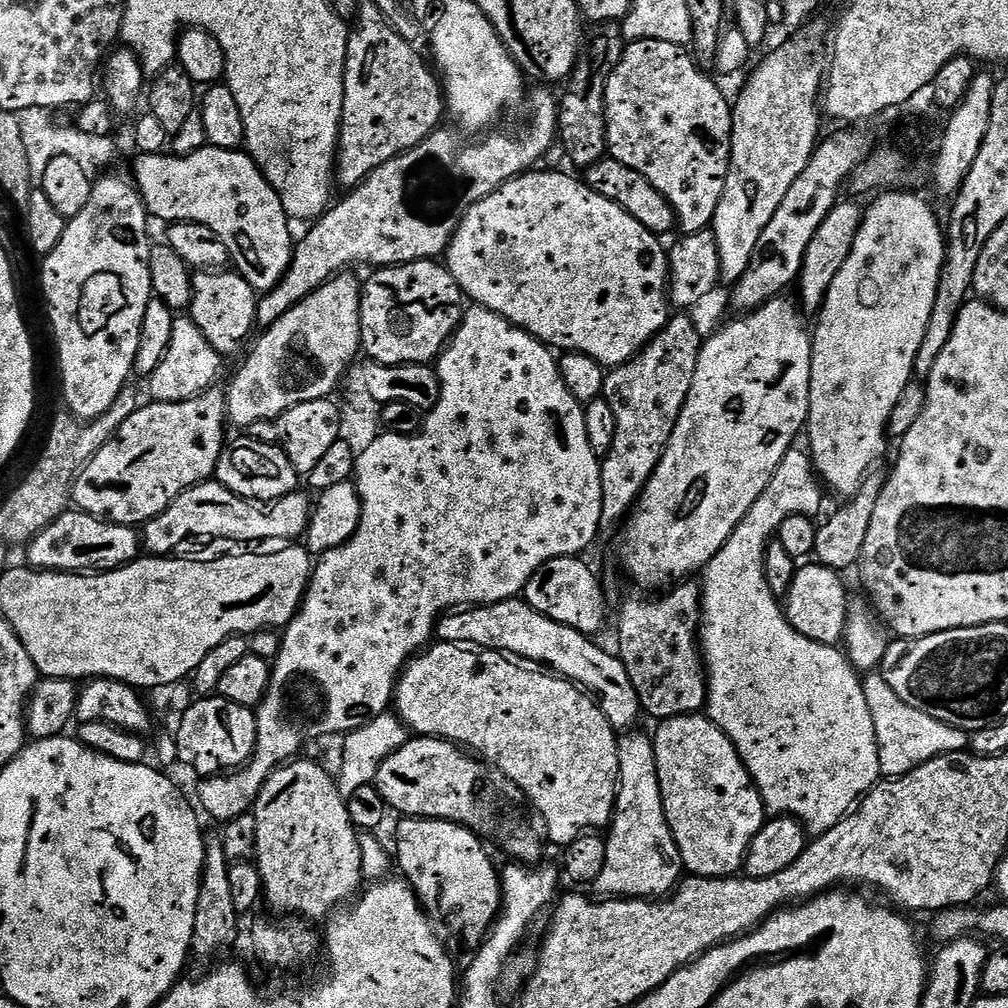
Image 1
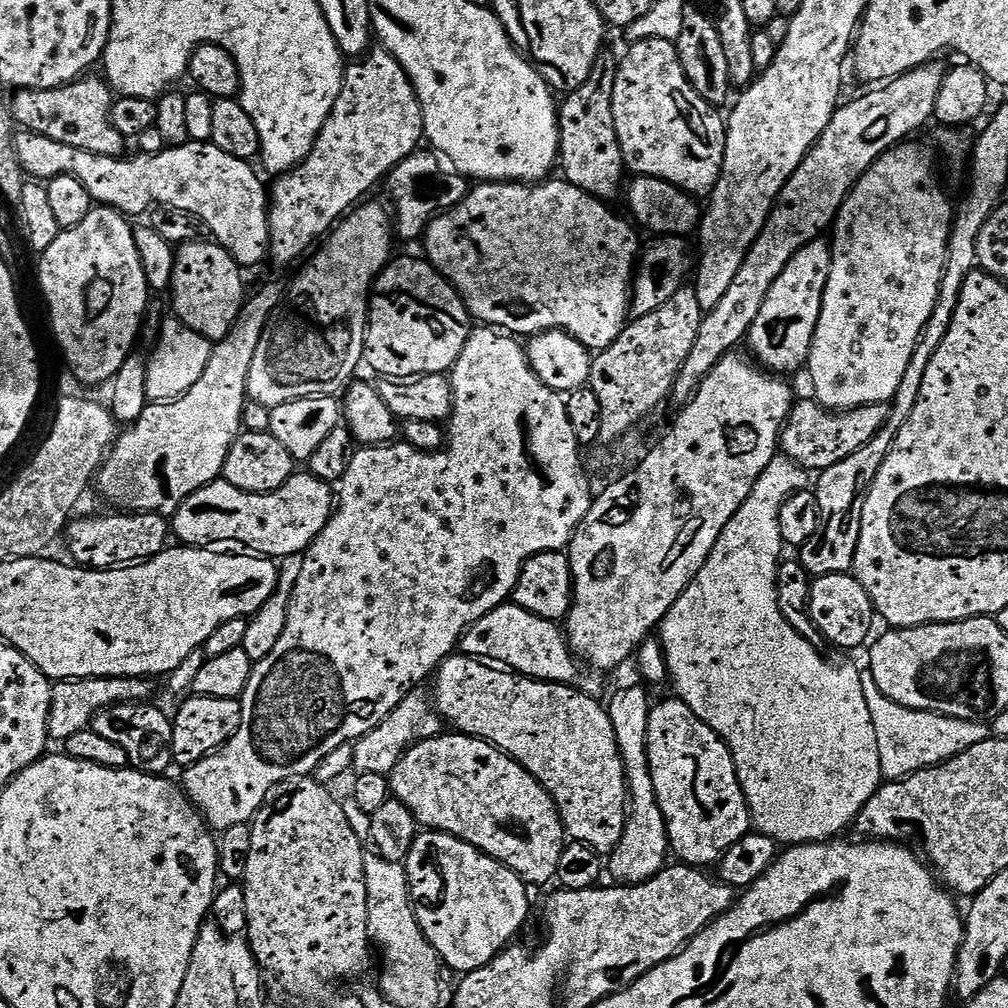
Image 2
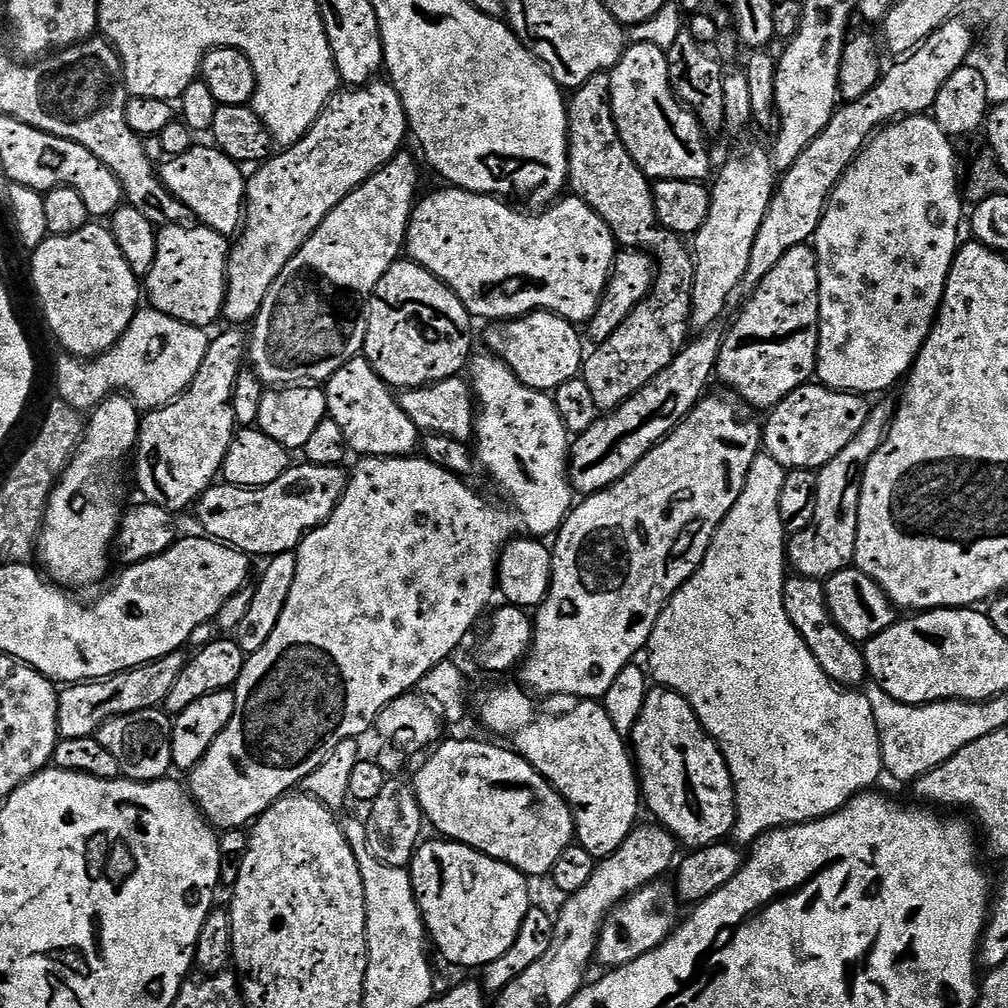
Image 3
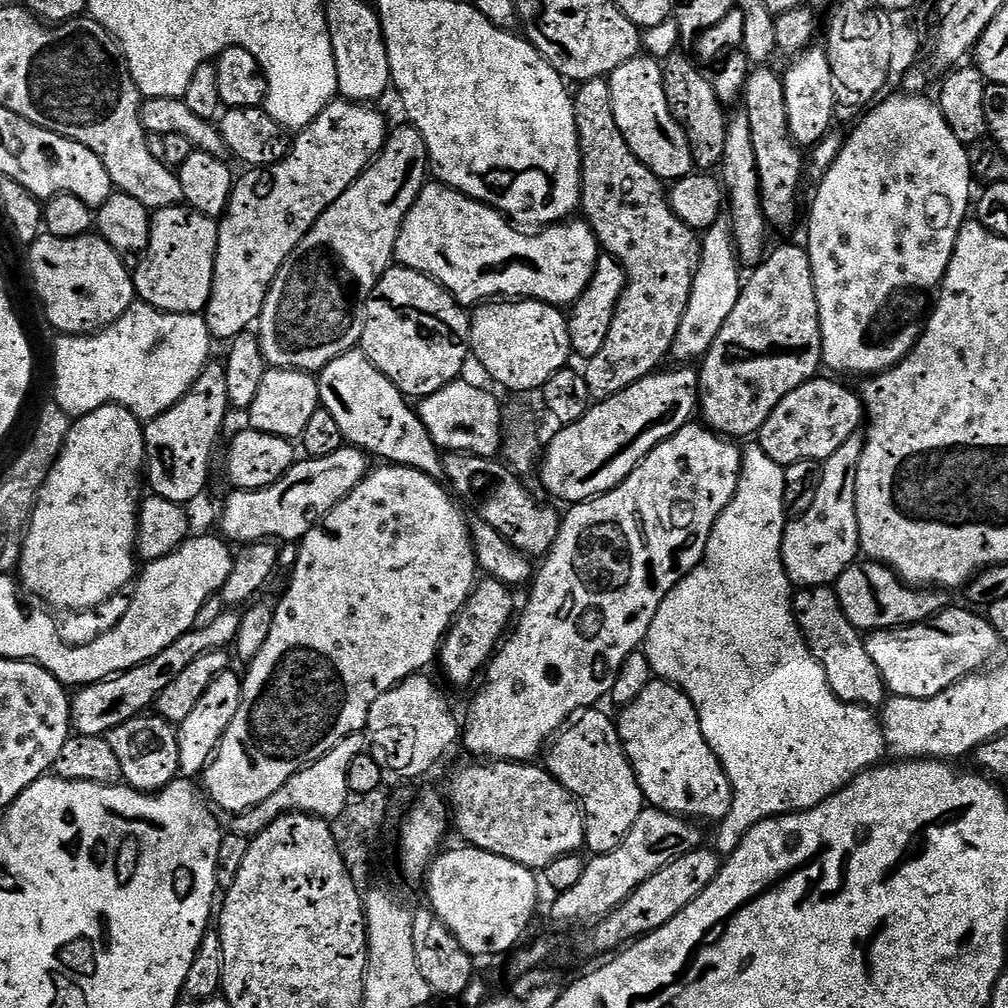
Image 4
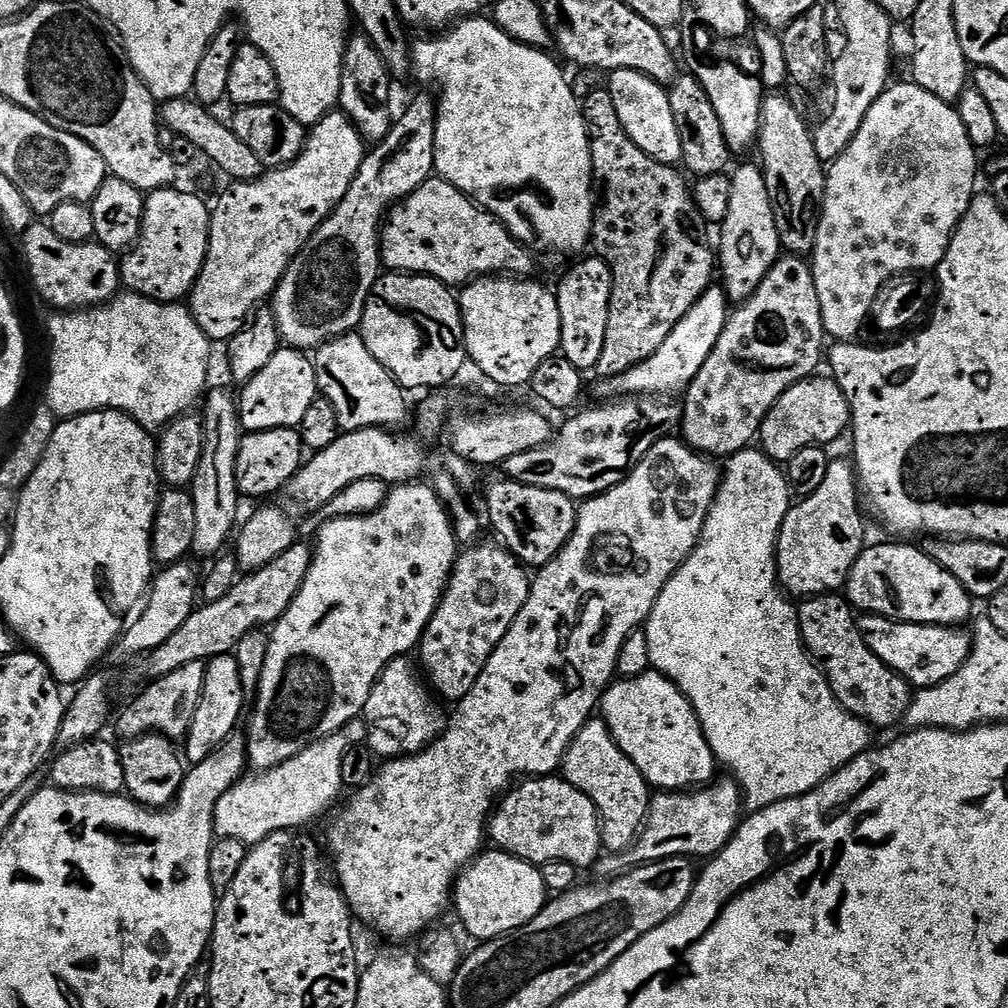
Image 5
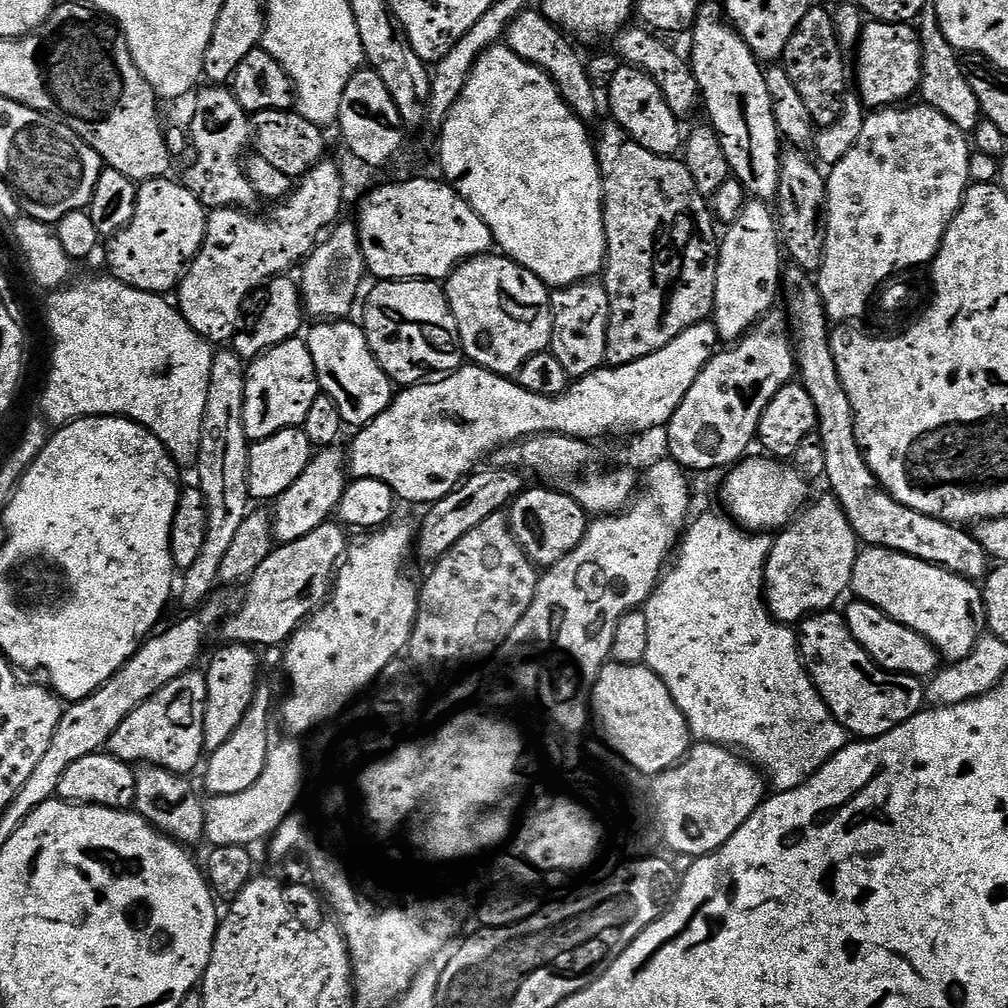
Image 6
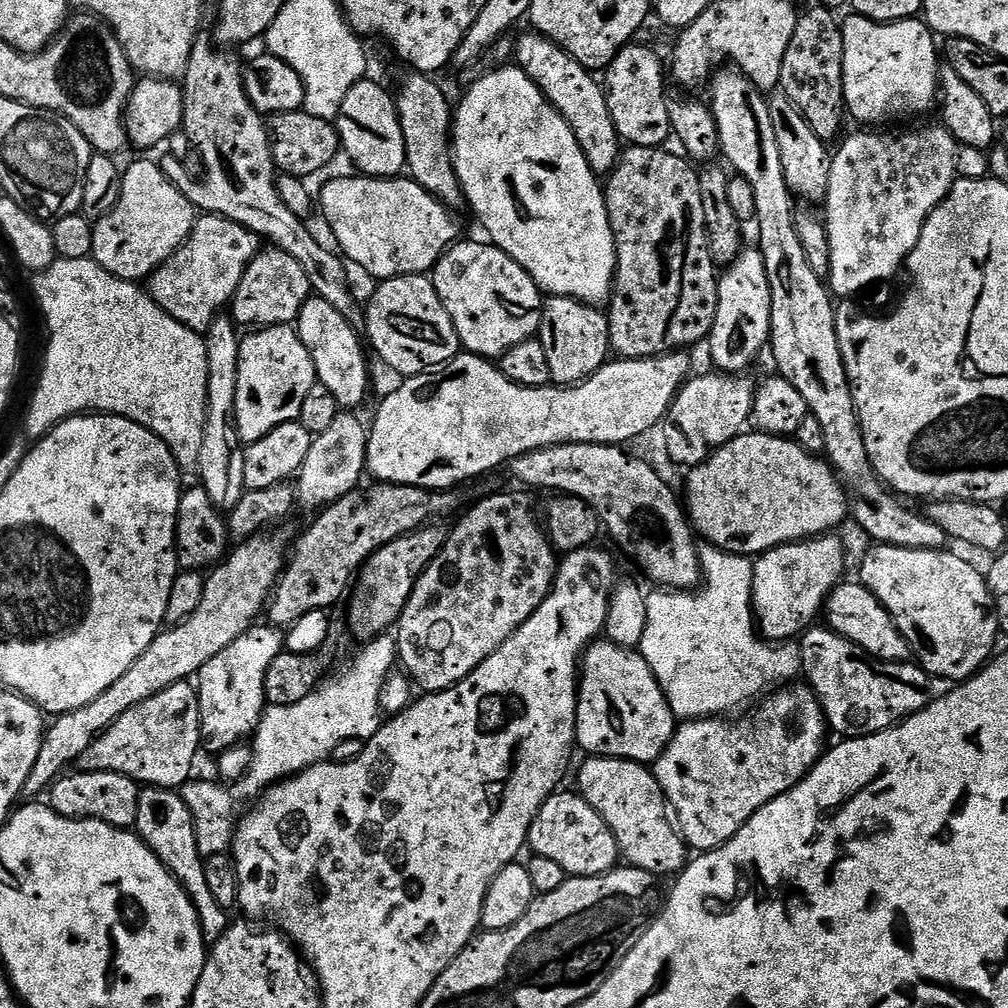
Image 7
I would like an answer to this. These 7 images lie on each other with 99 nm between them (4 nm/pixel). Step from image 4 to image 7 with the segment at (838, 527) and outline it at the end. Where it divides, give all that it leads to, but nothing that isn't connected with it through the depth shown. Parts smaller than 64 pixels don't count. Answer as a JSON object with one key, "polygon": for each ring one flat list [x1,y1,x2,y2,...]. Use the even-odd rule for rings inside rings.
{"polygon":[[836,534,783,544,755,557,752,573,752,610,760,635,769,642,792,642,817,623,829,594,845,579,844,544]]}

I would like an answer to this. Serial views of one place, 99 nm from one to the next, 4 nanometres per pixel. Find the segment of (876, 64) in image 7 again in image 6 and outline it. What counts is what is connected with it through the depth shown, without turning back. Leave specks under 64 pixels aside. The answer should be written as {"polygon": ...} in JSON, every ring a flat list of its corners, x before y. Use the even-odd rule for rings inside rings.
{"polygon":[[881,20,865,23,860,32,854,68,855,91,868,110,899,105,920,87,922,48,917,29,912,24,883,24]]}

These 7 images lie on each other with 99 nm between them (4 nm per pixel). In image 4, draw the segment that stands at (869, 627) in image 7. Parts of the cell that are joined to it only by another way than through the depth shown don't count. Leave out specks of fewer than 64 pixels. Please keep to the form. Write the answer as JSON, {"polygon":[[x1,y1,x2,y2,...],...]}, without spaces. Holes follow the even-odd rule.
{"polygon":[[948,606,927,622,881,628,867,637,870,658,874,658,874,666,878,666,885,689,892,696,934,698,993,663,992,655,1002,647,1000,635,981,613,976,613,979,611,964,608]]}

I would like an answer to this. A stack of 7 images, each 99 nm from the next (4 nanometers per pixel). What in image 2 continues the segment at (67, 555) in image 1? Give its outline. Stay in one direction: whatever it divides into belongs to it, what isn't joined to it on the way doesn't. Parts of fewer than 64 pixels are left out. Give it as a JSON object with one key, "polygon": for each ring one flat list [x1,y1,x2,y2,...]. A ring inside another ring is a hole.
{"polygon":[[134,512,131,514,116,514,120,516,96,516,93,520,79,520,79,518,73,519,71,523,69,523,66,529,66,540,68,536,68,552,73,561,77,565,87,566,89,568,123,568,125,566,131,566,137,562,143,562,145,560,149,560,150,558,154,558,159,554,159,552,164,551,165,548,169,547,170,544,170,524,165,517,161,516,159,512]]}

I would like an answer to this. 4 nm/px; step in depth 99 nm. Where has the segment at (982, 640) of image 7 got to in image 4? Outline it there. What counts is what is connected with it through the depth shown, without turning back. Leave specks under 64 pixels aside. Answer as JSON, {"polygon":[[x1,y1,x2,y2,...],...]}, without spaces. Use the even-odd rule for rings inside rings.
{"polygon":[[857,562,850,565,837,578,834,591,848,621,864,634,878,632,881,628,927,622,946,604,943,591,917,590,913,585,904,583,887,564,879,562]]}

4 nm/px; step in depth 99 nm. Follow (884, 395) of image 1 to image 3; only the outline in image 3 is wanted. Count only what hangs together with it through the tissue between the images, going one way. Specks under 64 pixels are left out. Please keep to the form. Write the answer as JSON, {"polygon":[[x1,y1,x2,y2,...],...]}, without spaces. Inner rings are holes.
{"polygon":[[931,115,891,121,865,144,834,186,814,237,820,299,816,376,828,388,869,394,884,392,896,383,897,387,932,333,952,259,962,240,960,219,966,216,962,184,956,181,956,152,952,144]]}

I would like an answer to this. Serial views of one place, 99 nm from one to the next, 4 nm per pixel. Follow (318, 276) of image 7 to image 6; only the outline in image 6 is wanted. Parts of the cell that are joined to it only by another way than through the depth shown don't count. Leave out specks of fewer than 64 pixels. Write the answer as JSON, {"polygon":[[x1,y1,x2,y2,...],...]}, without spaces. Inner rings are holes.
{"polygon":[[204,87,195,93,195,96,197,95,196,105,192,108,190,144,196,150,196,160,187,165,192,172,189,172,186,167,183,169,182,183,209,210,217,208,251,209,253,207,251,204,257,203,258,197,254,186,250,186,250,178,244,173,246,156,244,147,249,147,252,138,252,121,249,113,244,111,244,107,238,102,231,87]]}

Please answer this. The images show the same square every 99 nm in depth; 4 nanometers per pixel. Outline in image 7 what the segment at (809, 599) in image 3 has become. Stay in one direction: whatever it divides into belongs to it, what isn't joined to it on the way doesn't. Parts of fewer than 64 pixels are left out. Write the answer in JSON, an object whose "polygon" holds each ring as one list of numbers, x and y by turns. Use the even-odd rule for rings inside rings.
{"polygon":[[827,626,809,628,799,637,798,647,803,679,820,699,827,727,831,731,833,728,837,737,878,734,922,711,930,702,930,677,919,663,891,664,875,660,869,652]]}

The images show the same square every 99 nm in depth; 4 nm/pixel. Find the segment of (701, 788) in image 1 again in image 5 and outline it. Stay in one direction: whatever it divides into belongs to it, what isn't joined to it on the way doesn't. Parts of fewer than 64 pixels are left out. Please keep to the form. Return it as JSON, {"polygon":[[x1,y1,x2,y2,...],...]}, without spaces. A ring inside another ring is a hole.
{"polygon":[[649,670,629,680,617,679,609,684,598,708,601,713,604,711,602,719,608,725,614,742,618,742,622,754,626,754,626,758,638,766,645,782,653,789,661,792,695,790,711,784,717,775,716,755,706,742,696,711,692,709,691,702,680,693,678,686,674,686,674,682,667,680,661,672]]}

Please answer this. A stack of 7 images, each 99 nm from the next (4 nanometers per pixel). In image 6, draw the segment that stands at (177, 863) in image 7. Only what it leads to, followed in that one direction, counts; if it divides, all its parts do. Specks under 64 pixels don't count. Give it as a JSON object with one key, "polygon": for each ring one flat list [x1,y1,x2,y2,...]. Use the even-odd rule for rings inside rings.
{"polygon":[[153,764,136,768,136,802,134,811,158,832,163,832,177,844,193,846,204,840,205,801,196,797,187,775,171,772]]}

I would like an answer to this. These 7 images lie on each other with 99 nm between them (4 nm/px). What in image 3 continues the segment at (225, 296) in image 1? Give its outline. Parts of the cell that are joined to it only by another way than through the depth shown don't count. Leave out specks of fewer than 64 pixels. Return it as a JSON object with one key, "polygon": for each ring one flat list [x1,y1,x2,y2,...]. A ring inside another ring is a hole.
{"polygon":[[175,224,159,229,154,266,146,277,147,303,170,318,178,318,178,322,211,329,211,324,224,315,229,251,229,241,213,228,183,228]]}

